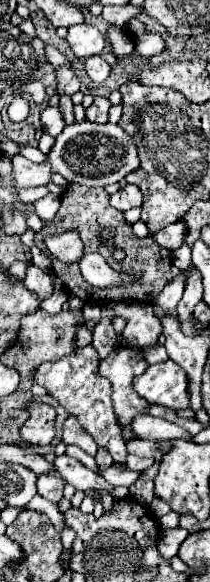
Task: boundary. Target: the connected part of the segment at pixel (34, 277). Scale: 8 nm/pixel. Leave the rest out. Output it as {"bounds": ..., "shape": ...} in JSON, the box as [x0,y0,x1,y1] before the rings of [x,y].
{"bounds":[24,265,52,299],"shape":[[[30,265],[24,277],[24,285],[34,291],[40,299],[46,299],[52,295],[52,279],[48,273],[44,273],[42,269],[38,269],[36,265]]]}

